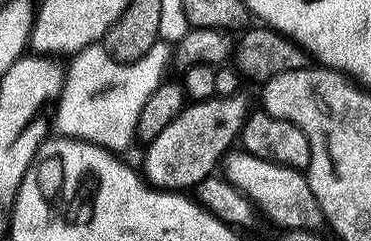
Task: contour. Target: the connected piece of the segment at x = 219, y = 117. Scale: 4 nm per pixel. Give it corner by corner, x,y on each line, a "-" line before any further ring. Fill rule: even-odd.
242,92
230,98
213,97
203,102
194,101
155,140
148,143
143,177
150,186
159,190
189,192
203,180
214,177
222,162
238,145
245,121
249,119
248,93

